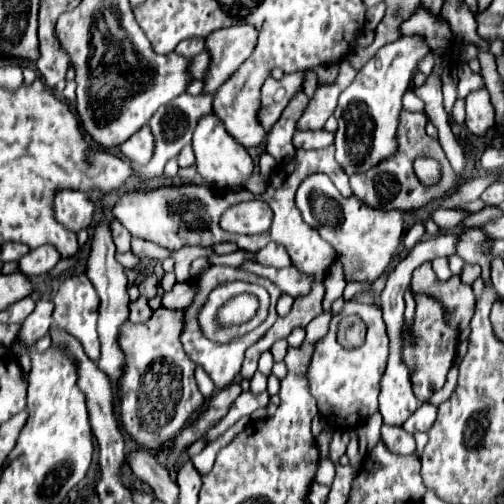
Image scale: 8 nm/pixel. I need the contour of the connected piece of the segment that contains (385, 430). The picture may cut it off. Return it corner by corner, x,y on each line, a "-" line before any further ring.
382,426
382,440
394,454
414,454
416,450
414,436
406,434
400,426

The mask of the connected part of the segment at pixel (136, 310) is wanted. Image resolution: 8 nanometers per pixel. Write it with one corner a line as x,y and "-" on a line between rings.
140,296
138,300
130,302
130,320
132,322
142,322
142,320
150,318
150,314
152,314
152,308
148,306
146,296

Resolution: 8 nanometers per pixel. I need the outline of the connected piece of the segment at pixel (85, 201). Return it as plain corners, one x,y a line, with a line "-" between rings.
62,190
54,198
56,220
72,232
80,232
82,228
88,228
94,212
96,212
96,204
84,192

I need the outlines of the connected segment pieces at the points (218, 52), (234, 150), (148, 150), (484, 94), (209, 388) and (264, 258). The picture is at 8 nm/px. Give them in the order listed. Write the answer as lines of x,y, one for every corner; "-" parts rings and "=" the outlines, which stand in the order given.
238,24
208,34
204,48
210,54
210,66
204,74
202,94
214,94
252,54
254,46
256,30
248,24
=
208,114
200,118
194,138
192,138
192,148
196,154
196,166
198,174
204,180
206,186
218,190
218,192
238,192
244,188
244,182
252,176
254,170
254,160
248,154
244,146
240,146
222,126
222,122
214,116
=
148,126
140,128
136,134
132,134
122,146
120,146
122,154
132,160
134,164
142,166
152,158
152,150
154,150
154,138
=
486,88
470,92
466,98
466,128
474,136
486,136
488,130
494,126
494,108
490,104
490,94
=
196,368
196,382
198,382
198,388
200,388
200,392
206,396
206,398
210,398
212,394
214,394
214,390
216,390
216,386
214,386
214,382
212,382
212,378
202,370
202,368
=
268,244
262,250
256,252
256,260
264,266
274,266
274,268
286,268
292,264
288,258
288,252
280,244

